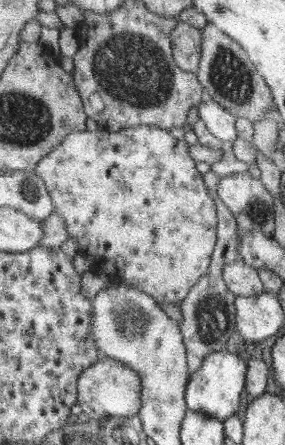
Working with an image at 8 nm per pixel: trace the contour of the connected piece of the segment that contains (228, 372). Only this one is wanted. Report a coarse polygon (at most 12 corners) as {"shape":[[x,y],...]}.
{"shape":[[226,350],[189,378],[189,410],[221,421],[240,410],[249,364]]}

